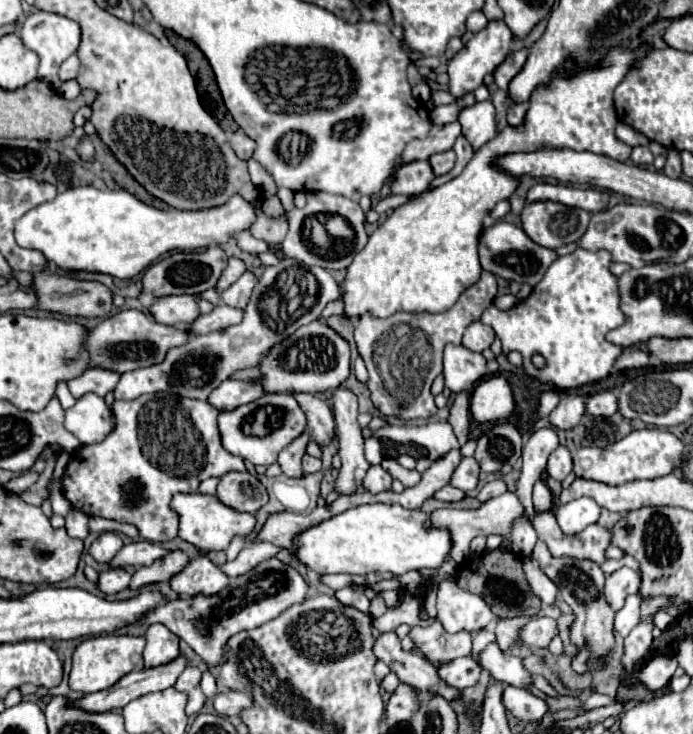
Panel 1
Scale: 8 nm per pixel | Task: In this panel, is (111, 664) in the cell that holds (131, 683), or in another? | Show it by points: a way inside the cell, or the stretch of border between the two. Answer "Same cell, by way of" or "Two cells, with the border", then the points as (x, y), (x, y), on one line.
Two cells, with the border (85, 695), (106, 690), (106, 688), (116, 684), (126, 674), (144, 669)

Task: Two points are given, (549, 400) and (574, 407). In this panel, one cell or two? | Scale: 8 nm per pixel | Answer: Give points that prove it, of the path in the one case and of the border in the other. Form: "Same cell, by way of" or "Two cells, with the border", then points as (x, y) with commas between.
Two cells, with the border (547, 418), (556, 409), (556, 406), (559, 406), (561, 394)

